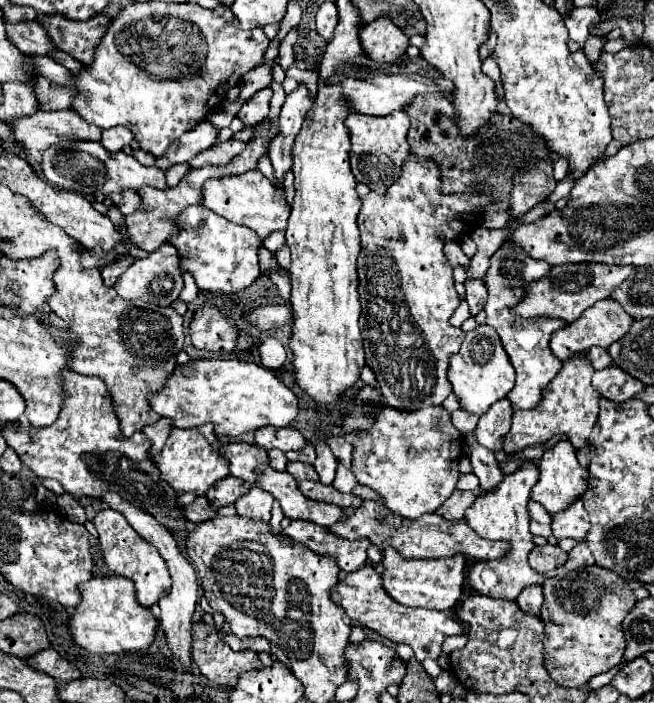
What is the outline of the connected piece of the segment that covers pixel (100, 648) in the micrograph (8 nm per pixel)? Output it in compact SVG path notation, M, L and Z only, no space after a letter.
M117 575L93 577L87 581L87 585L79 585L79 591L83 593L83 601L69 617L69 633L75 645L89 653L111 655L123 651L141 651L153 643L157 621L151 609L137 603L133 581Z

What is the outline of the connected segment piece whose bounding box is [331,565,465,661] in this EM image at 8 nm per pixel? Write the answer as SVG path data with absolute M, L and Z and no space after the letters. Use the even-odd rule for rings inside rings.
M363 565L361 569L347 573L335 589L331 589L331 599L345 609L345 615L351 623L359 627L373 629L381 637L393 643L405 643L415 651L415 659L423 661L427 657L437 659L441 655L441 645L451 635L465 633L465 625L455 619L453 613L435 611L435 609L411 609L395 603L381 585L381 575L371 567Z

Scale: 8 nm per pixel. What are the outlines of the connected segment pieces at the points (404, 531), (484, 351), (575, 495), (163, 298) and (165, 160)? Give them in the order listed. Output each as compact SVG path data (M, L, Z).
M363 501L357 509L347 511L345 515L347 515L345 521L339 521L329 527L333 535L345 537L349 541L369 539L371 545L379 547L379 551L391 545L405 559L441 559L441 557L453 557L455 553L461 553L469 559L479 561L479 559L499 559L509 551L509 543L481 539L471 527L467 527L465 521L449 523L437 513L427 513L415 521L409 521L389 513L385 505L379 505L379 501Z
M479 325L467 333L461 349L455 353L455 357L451 357L447 377L457 395L459 409L479 417L485 415L495 401L505 399L515 383L513 365L509 363L509 357L499 341L499 335L489 325Z
M559 441L551 449L547 449L539 461L539 481L531 491L531 499L541 503L549 515L561 513L573 505L587 489L587 471L579 465L575 457L575 449L569 445L569 441Z
M167 243L161 245L159 249L149 253L149 257L135 261L123 275L119 275L113 287L117 289L119 297L123 297L125 301L141 299L141 301L149 301L149 303L155 303L161 307L169 307L179 297L179 293L183 289L183 275L179 271L177 249Z
M203 121L195 129L183 133L183 137L179 137L179 141L175 141L171 149L167 149L167 157L157 157L155 167L167 171L171 165L187 163L201 151L209 149L215 143L215 139L217 139L217 129L211 127L207 121Z

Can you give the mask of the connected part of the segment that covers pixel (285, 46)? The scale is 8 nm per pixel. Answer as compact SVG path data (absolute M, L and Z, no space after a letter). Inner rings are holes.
M283 39L283 43L281 43L281 67L283 67L283 71L287 71L293 65L293 61L295 61L293 43L287 41L287 39Z

